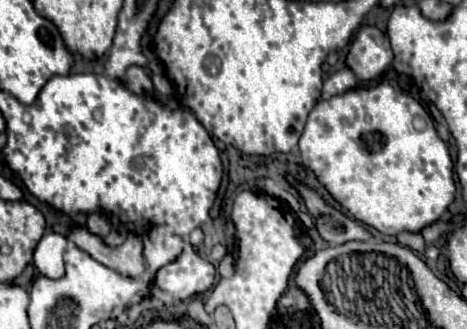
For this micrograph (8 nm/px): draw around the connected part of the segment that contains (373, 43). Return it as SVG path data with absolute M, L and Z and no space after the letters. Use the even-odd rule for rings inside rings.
M361 27L345 57L345 65L355 73L357 81L373 81L393 63L389 39L375 27Z

